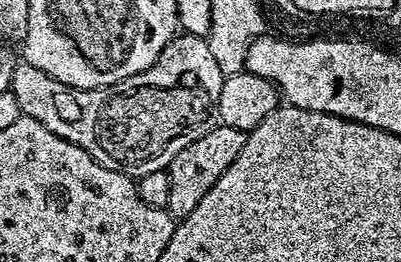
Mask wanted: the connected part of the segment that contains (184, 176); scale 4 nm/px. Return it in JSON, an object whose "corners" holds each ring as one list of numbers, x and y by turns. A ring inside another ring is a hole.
{"corners":[[215,124,208,132,204,132,204,136,200,136,200,140,192,140,192,144,188,144,188,148,184,148,184,152,180,152,168,163,171,188,165,209,170,211,170,215,175,220,189,216,196,208,196,204,200,204,200,200,204,200,204,196,208,196,208,192,216,184,216,180,220,180,220,176,224,176,224,172,228,172,228,168,232,168,232,160,236,160,236,156,240,156,240,152,244,148,246,135,247,131]]}

